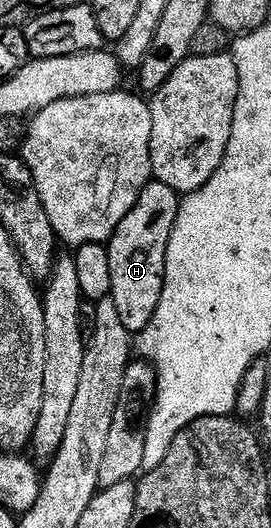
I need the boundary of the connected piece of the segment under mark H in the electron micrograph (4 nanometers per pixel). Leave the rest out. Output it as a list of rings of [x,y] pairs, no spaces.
[[[152,181],[142,190],[128,217],[120,221],[108,244],[111,259],[109,298],[116,301],[120,321],[124,324],[124,329],[131,333],[142,331],[148,325],[148,321],[152,321],[156,305],[160,305],[168,241],[176,225],[179,202],[179,192],[173,191],[168,185]]]

